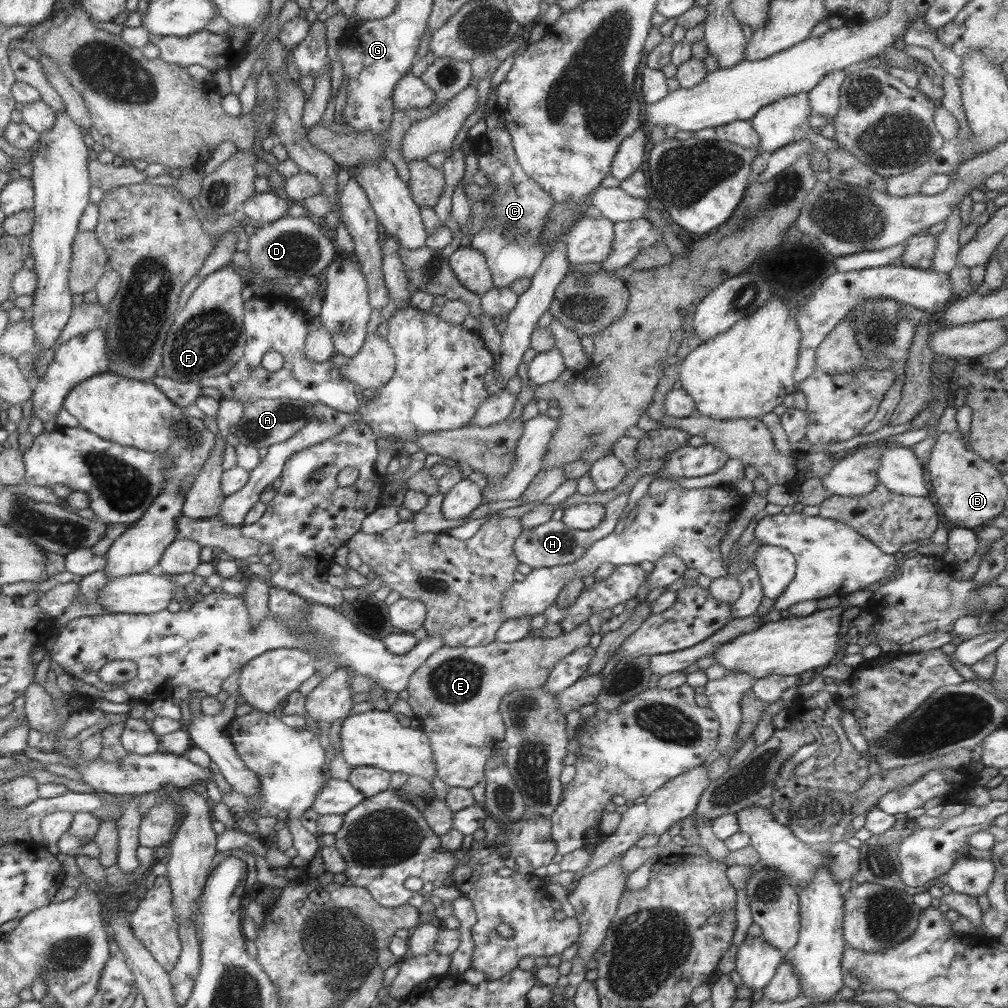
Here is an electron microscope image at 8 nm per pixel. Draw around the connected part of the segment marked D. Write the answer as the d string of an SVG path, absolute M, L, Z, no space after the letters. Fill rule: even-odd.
M285 215L273 222L257 225L255 232L248 237L246 248L248 265L251 265L255 277L265 279L277 279L277 277L295 277L301 279L303 276L303 261L305 261L305 277L315 276L317 272L324 271L329 263L338 256L335 253L334 243L331 236L325 233L319 221L309 216L291 217Z

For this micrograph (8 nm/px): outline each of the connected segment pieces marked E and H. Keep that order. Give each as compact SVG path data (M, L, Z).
M587 621L575 626L555 638L531 637L529 635L513 642L492 640L485 646L442 646L434 650L425 662L407 681L408 704L412 713L422 722L420 728L428 736L435 762L436 776L449 787L470 789L483 777L485 763L491 758L495 744L504 737L504 724L498 713L498 706L503 695L516 689L543 687L546 693L557 695L564 688L573 684L587 668L594 648L588 645L591 628Z
M620 493L604 505L604 517L591 530L575 530L567 528L560 520L549 519L545 524L540 524L533 528L525 528L515 538L512 550L521 564L525 564L532 569L539 567L550 567L555 565L571 564L585 554L590 546L612 532L613 527L619 519L621 510L627 504L627 493Z

